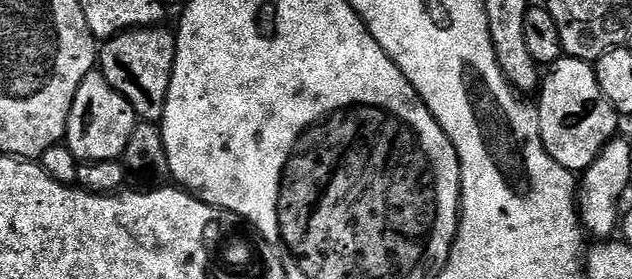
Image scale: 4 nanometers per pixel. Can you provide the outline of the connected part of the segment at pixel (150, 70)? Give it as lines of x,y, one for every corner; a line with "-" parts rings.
164,26
136,27
134,31
125,31
113,39
104,40
99,51
99,70
107,77
107,81
131,105
138,120
157,123
165,118
167,93
171,89
171,77
177,52
177,37
172,30
164,31

